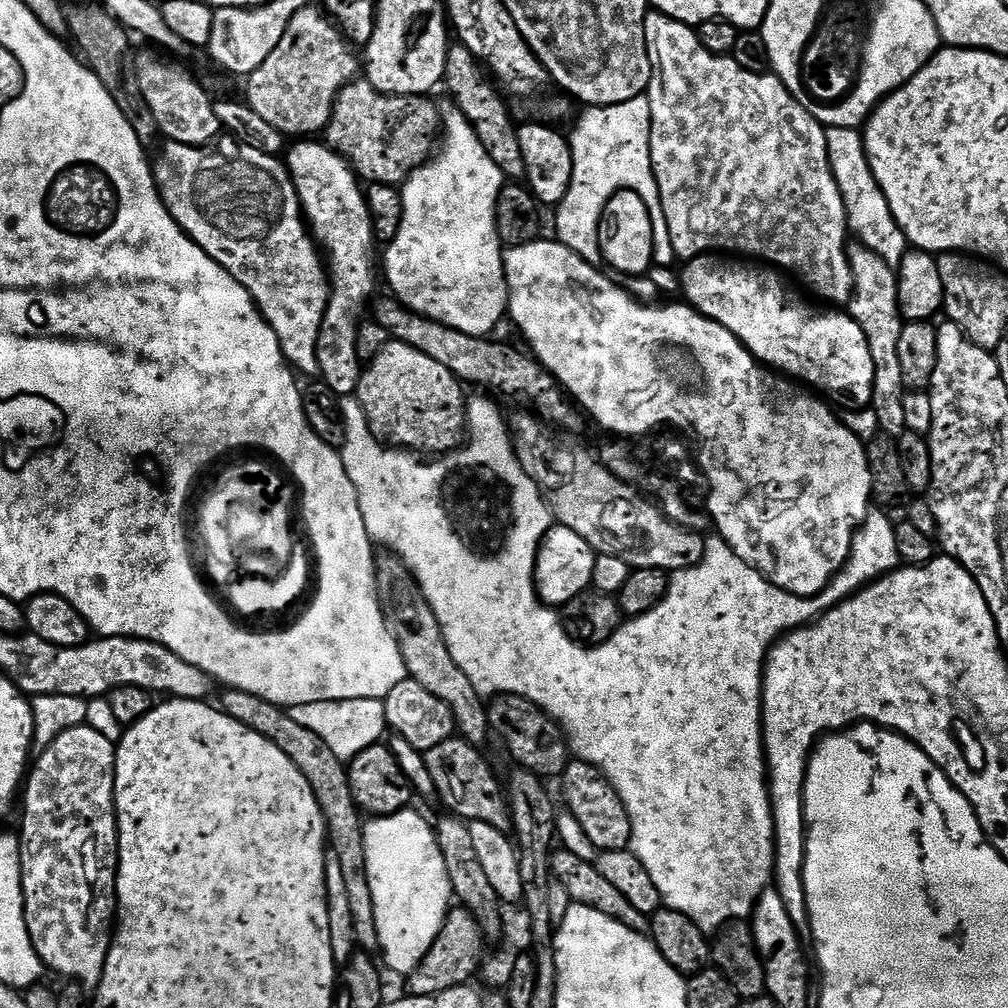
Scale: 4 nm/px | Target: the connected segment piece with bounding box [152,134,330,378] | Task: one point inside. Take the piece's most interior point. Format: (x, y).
(241, 206)

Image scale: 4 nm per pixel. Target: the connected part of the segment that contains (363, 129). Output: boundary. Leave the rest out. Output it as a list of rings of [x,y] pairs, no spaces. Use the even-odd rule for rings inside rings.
[[[366,78],[351,80],[338,94],[327,128],[322,133],[323,143],[337,152],[361,181],[374,184],[403,185],[422,165],[432,159],[442,136],[442,112],[427,95],[391,96],[370,86]]]

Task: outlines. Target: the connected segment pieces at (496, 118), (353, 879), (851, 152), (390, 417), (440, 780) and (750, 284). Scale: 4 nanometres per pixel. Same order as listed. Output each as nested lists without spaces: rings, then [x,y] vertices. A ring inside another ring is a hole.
[[[456,42],[449,47],[442,84],[443,87],[448,87],[448,92],[452,95],[451,103],[468,119],[482,146],[486,146],[486,154],[494,158],[494,166],[498,166],[498,170],[502,170],[509,181],[523,181],[526,164],[522,162],[522,146],[518,146],[517,121],[512,121],[507,106],[500,98],[501,93],[494,86],[492,89],[483,75],[485,73],[480,61],[470,54],[465,44]]]
[[[230,688],[221,693],[218,701],[220,711],[234,718],[234,722],[250,726],[250,730],[262,734],[262,738],[270,738],[270,742],[274,742],[274,746],[278,746],[278,750],[282,750],[282,754],[286,754],[286,758],[290,758],[290,762],[294,762],[294,766],[302,770],[306,782],[310,782],[310,790],[314,790],[314,798],[318,798],[318,806],[328,827],[331,855],[338,858],[346,882],[357,945],[365,953],[379,953],[378,926],[374,926],[374,898],[370,898],[370,878],[366,874],[366,820],[354,802],[354,790],[350,790],[345,761],[337,758],[334,750],[330,750],[330,746],[326,746],[326,742],[322,742],[318,734],[313,734],[312,731],[306,730],[306,726],[294,722],[288,711],[279,708],[274,702],[266,702],[266,698],[258,698],[258,694],[246,694],[246,690],[237,688]]]
[[[846,126],[827,129],[826,150],[830,170],[834,174],[834,182],[838,182],[838,190],[842,194],[842,202],[846,206],[851,235],[859,243],[874,250],[874,254],[878,254],[878,258],[882,258],[887,264],[900,265],[904,255],[910,251],[910,245],[902,234],[898,222],[894,222],[894,214],[890,214],[886,194],[882,194],[882,186],[878,186],[878,182],[874,178],[874,170],[870,170],[861,129]]]
[[[389,342],[386,350],[382,350],[382,354],[378,354],[378,358],[374,358],[363,369],[354,395],[366,414],[373,436],[381,444],[417,454],[443,454],[452,451],[466,436],[466,395],[463,390],[461,381],[450,374],[446,366],[434,362],[434,358],[426,358],[422,350],[414,350],[399,342]]]
[[[463,738],[438,742],[438,746],[424,753],[426,770],[430,770],[430,778],[434,778],[438,800],[448,807],[445,809],[451,815],[458,816],[465,822],[486,822],[486,826],[511,833],[512,810],[508,805],[505,785],[496,777],[495,770],[480,752],[483,751],[477,745],[470,744]]]
[[[705,254],[703,256],[696,256],[693,260],[687,261],[687,263],[683,265],[683,299],[687,301],[687,303],[691,304],[697,312],[701,312],[706,318],[718,322],[718,326],[726,326],[726,330],[730,330],[730,334],[734,334],[734,338],[738,338],[738,342],[742,342],[742,346],[746,346],[748,353],[752,355],[755,360],[759,360],[761,364],[767,366],[769,369],[775,370],[777,373],[783,374],[785,377],[799,382],[801,385],[807,386],[809,389],[815,390],[817,393],[823,394],[833,405],[841,404],[841,409],[867,409],[872,403],[872,391],[874,390],[874,358],[870,355],[870,346],[866,343],[866,334],[862,334],[862,326],[858,326],[858,322],[854,322],[847,311],[824,310],[828,312],[819,312],[818,309],[811,308],[811,306],[808,305],[807,302],[804,301],[803,298],[783,280],[785,277],[781,275],[775,267],[761,266],[756,262],[745,262],[743,259],[740,259],[741,261],[723,260],[720,256],[723,255]]]

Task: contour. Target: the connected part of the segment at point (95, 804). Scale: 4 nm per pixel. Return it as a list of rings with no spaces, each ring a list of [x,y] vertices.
[[[85,726],[58,734],[47,750],[35,757],[22,792],[24,825],[18,829],[18,835],[26,930],[45,969],[65,976],[65,981],[75,982],[85,990],[95,990],[100,985],[108,948],[112,945],[120,849],[116,829],[115,777],[116,744],[106,735]]]

